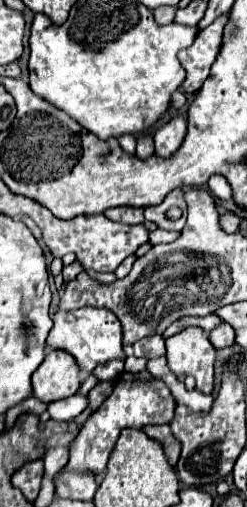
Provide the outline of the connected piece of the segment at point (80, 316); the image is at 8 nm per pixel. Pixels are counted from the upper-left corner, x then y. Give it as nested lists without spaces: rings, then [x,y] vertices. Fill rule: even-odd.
[[[81,307],[75,311],[57,311],[53,317],[53,329],[49,331],[47,345],[51,349],[65,349],[75,359],[81,371],[91,373],[93,367],[121,359],[125,361],[125,349],[123,349],[123,329],[117,317],[107,309],[97,307]]]

